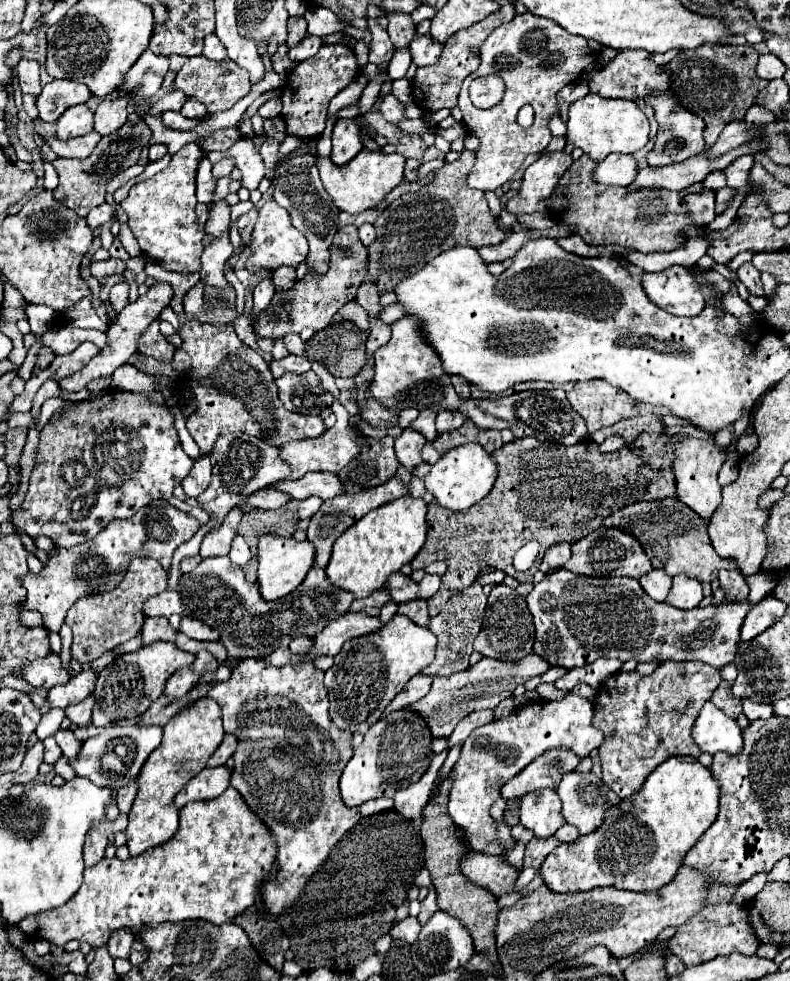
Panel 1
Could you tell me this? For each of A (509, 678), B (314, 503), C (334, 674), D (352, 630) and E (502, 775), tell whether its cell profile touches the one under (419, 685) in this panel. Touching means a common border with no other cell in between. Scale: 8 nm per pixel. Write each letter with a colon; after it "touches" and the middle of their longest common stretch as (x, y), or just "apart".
A: touches (423, 696)
B: apart
C: touches (400, 691)
D: apart
E: apart

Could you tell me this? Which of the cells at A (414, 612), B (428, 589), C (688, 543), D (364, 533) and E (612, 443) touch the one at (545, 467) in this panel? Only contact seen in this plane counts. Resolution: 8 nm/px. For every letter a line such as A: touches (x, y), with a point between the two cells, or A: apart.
A: touches (427, 608)
B: touches (437, 590)
C: touches (637, 502)
D: touches (426, 533)
E: touches (608, 452)

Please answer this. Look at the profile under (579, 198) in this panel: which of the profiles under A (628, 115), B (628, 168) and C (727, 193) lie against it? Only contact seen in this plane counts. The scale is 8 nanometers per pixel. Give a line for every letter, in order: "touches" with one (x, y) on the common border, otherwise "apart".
A: touches (590, 157)
B: touches (604, 183)
C: touches (715, 201)

